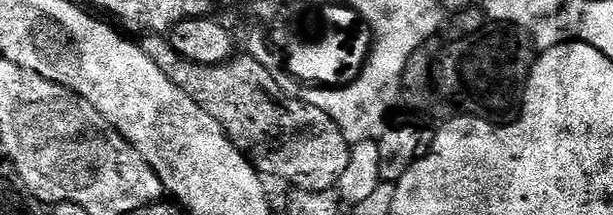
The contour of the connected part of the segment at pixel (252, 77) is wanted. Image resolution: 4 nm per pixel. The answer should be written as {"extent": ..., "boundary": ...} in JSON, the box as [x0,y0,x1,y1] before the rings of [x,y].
{"extent":[142,34,352,192],"boundary":[[[148,34],[145,39],[142,45],[146,56],[150,56],[150,60],[154,60],[158,68],[162,68],[166,77],[179,90],[186,92],[186,96],[190,96],[194,104],[198,104],[198,108],[202,108],[207,114],[214,116],[218,124],[222,124],[230,141],[245,154],[261,175],[269,179],[270,177],[281,178],[282,181],[289,182],[289,187],[310,192],[322,192],[339,187],[342,172],[346,172],[346,164],[350,164],[352,146],[346,140],[346,136],[342,136],[338,124],[334,124],[334,120],[330,120],[330,116],[326,116],[322,108],[314,108],[310,104],[301,102],[289,91],[288,95],[276,83],[276,78],[272,75],[273,71],[269,67],[251,56],[245,56],[245,58],[233,56],[227,62],[217,66],[194,64],[181,58],[167,37]]]}

